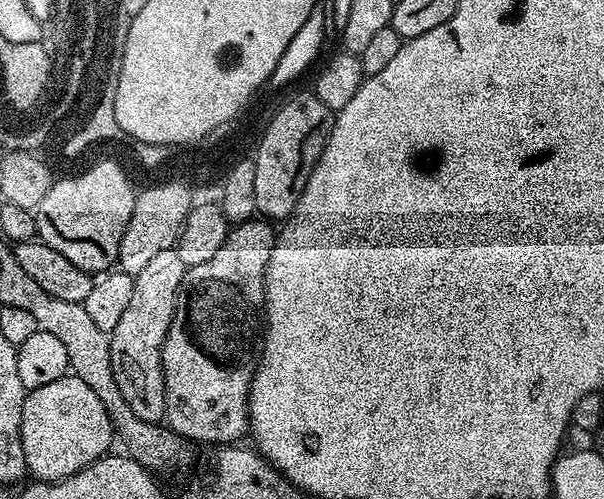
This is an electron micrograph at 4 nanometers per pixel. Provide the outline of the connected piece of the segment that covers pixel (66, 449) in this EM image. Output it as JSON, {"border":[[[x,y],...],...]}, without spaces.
{"border":[[[73,376],[52,380],[52,384],[44,384],[44,388],[36,388],[27,393],[23,400],[19,432],[27,471],[39,482],[63,482],[65,478],[70,478],[90,466],[97,458],[103,457],[111,449],[110,441],[113,443],[116,438],[108,412],[104,410],[104,404],[100,404],[100,396],[96,396],[96,392],[92,392],[84,380]]]}

